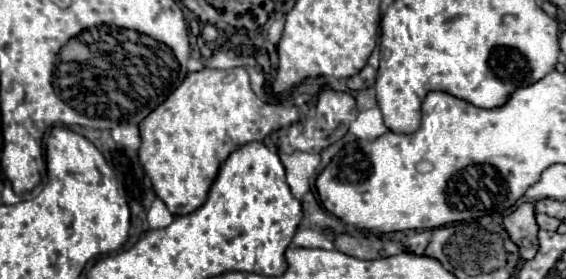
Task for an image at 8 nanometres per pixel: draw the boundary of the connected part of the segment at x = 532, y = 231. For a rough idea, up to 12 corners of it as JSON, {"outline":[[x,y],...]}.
{"outline":[[532,202],[504,218],[504,228],[532,260],[538,252],[538,224]]}

